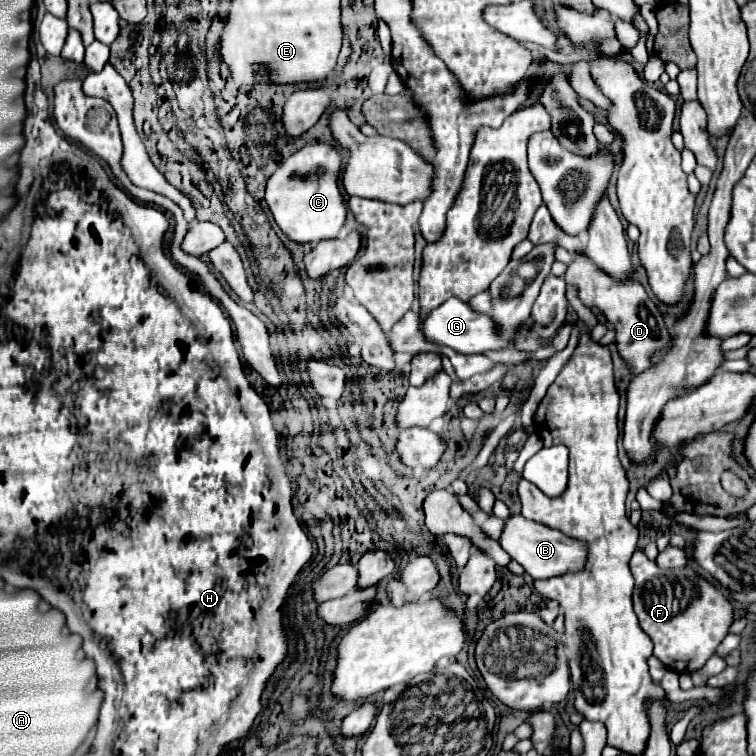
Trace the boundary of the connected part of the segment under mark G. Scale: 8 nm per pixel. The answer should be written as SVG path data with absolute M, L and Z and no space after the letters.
M449 299L437 309L433 309L425 319L423 319L423 335L427 341L445 345L455 349L457 353L481 353L487 349L499 349L499 347L509 347L515 341L501 341L493 327L493 319L489 315L477 315L471 311L467 303L461 299Z

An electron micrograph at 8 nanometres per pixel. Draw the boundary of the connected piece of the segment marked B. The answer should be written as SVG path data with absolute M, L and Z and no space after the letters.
M522 515L505 520L499 543L509 553L511 559L515 559L517 563L523 565L523 569L533 579L547 579L553 575L563 575L565 571L577 571L585 563L585 545L581 541L575 541L557 529L551 529L543 523L528 520Z

